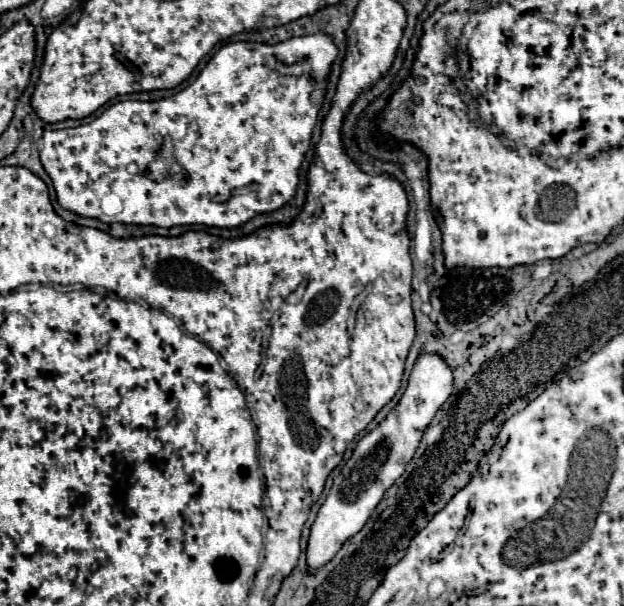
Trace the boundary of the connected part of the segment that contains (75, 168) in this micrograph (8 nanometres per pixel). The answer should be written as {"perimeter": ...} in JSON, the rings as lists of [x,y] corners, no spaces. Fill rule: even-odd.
{"perimeter":[[[327,33],[291,37],[277,45],[243,41],[227,43],[215,53],[189,87],[171,97],[149,103],[121,101],[107,107],[91,123],[71,129],[45,131],[39,159],[53,181],[59,205],[81,217],[93,217],[103,223],[155,227],[207,225],[219,229],[235,229],[255,215],[281,209],[297,193],[299,169],[311,145],[311,133],[317,123],[317,113],[325,101],[327,79],[337,55],[339,47]],[[297,63],[307,63],[307,69],[297,69],[305,73],[293,73]],[[167,135],[173,141],[175,157],[171,177],[165,181],[151,181],[143,173],[131,175],[127,165],[149,165],[159,155],[161,143]],[[115,197],[119,198],[119,206],[113,201]]]}

